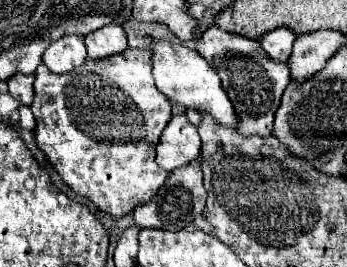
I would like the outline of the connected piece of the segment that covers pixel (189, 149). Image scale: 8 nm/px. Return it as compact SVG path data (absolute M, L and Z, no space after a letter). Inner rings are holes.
M173 116L157 144L157 164L173 172L195 160L201 150L197 128L185 116Z

